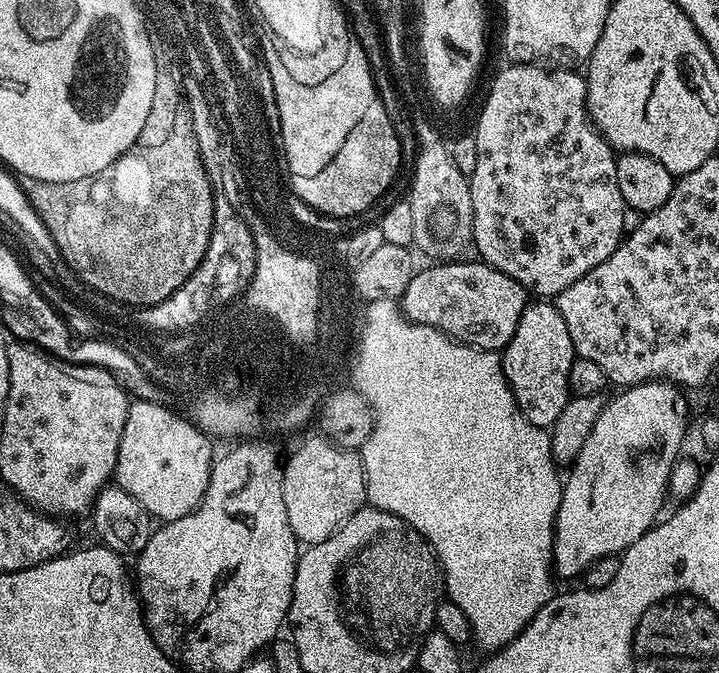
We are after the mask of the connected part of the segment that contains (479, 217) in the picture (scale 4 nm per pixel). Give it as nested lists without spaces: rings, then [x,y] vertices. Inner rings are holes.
[[[535,64],[507,65],[492,80],[488,88],[488,97],[480,108],[480,117],[476,120],[476,145],[478,146],[478,166],[474,166],[470,183],[473,196],[473,236],[471,243],[478,253],[479,259],[491,268],[502,270],[514,282],[528,289],[529,293],[540,298],[554,298],[566,286],[578,282],[584,274],[590,274],[594,266],[602,266],[610,254],[619,246],[626,233],[623,230],[623,212],[625,210],[622,190],[618,188],[618,174],[616,173],[617,153],[604,136],[604,133],[592,123],[592,117],[588,110],[588,81],[583,75],[580,76],[568,66],[541,66]]]

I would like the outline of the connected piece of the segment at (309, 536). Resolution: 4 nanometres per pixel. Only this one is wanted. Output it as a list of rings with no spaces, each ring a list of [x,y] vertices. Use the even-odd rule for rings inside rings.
[[[315,438],[308,440],[292,457],[283,461],[284,481],[282,482],[282,502],[286,502],[286,518],[290,518],[290,530],[294,530],[301,545],[311,546],[326,542],[330,534],[339,530],[355,512],[365,507],[364,471],[366,465],[355,451],[339,448],[331,440]]]

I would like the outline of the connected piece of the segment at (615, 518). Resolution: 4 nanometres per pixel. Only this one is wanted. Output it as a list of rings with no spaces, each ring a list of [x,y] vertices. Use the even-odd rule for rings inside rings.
[[[649,380],[646,384],[633,384],[617,392],[620,393],[612,401],[609,399],[603,410],[598,414],[598,422],[594,422],[594,430],[590,430],[590,438],[586,438],[586,446],[582,446],[582,450],[572,461],[567,469],[567,472],[569,471],[568,476],[566,472],[566,479],[562,484],[560,505],[558,506],[556,526],[552,538],[552,562],[555,575],[559,579],[560,576],[564,580],[572,580],[575,576],[583,577],[588,569],[599,563],[600,560],[624,553],[631,544],[638,542],[651,528],[656,527],[662,513],[665,511],[665,509],[663,510],[664,495],[667,497],[670,492],[672,467],[681,459],[680,447],[683,446],[684,435],[688,432],[688,404],[684,401],[683,396],[685,393],[675,383],[667,380]]]

